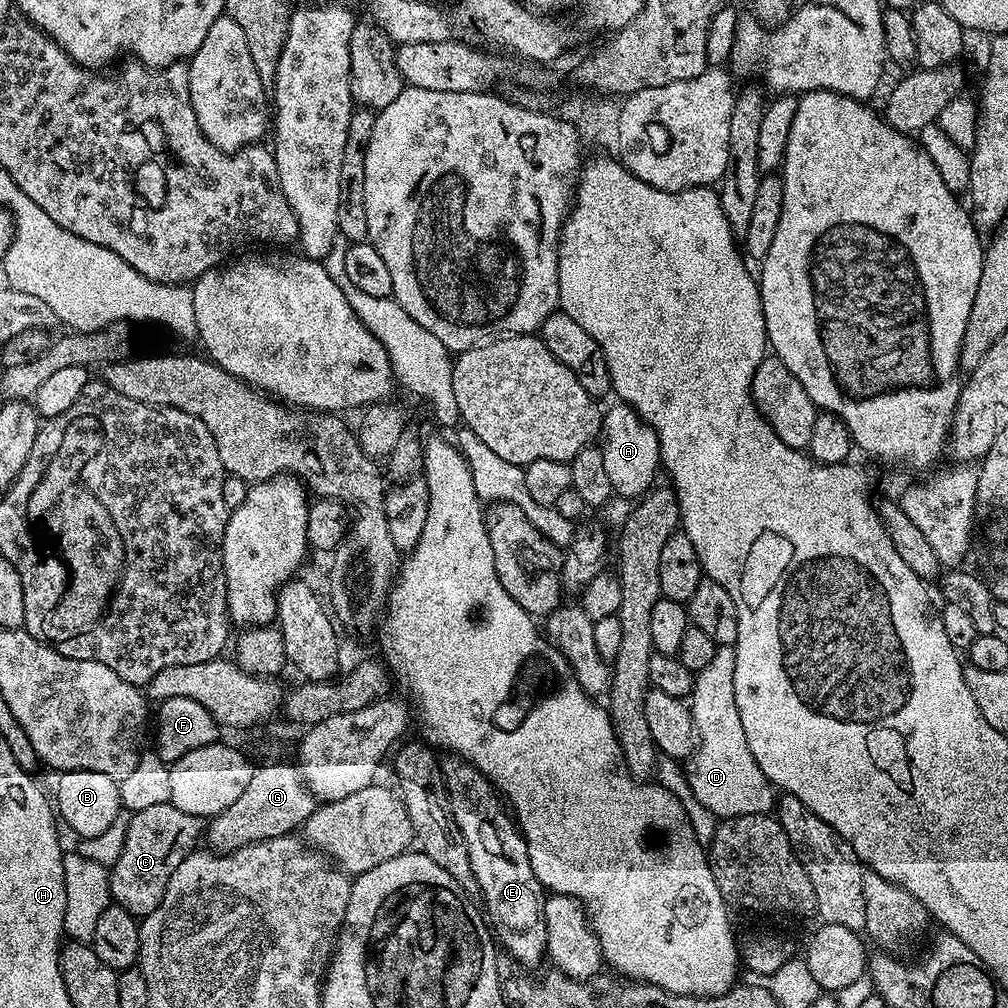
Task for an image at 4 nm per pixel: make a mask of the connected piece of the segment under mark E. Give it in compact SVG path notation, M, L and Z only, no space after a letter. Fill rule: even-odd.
M448 754L440 760L440 769L444 771L444 780L448 784L448 797L452 803L452 817L454 822L458 822L458 830L462 830L462 838L466 842L466 854L470 858L470 870L474 870L474 878L480 887L479 899L482 901L482 908L491 931L499 947L503 951L505 948L509 952L505 953L519 967L521 964L524 968L536 968L540 963L545 963L548 950L544 917L546 889L540 885L538 878L534 878L528 847L516 827L513 813L506 807L496 787L473 764Z

